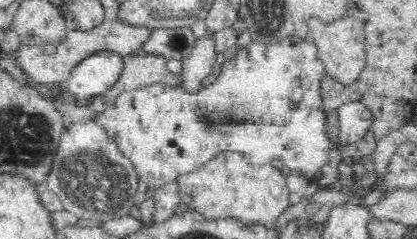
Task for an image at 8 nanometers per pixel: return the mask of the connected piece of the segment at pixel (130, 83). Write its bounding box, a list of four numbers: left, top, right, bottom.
[113,50,184,93]

